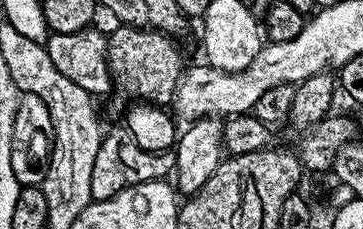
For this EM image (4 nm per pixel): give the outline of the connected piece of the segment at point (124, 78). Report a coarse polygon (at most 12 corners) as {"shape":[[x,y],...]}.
{"shape":[[129,25],[106,35],[113,86],[173,104],[184,62],[171,36]]}

